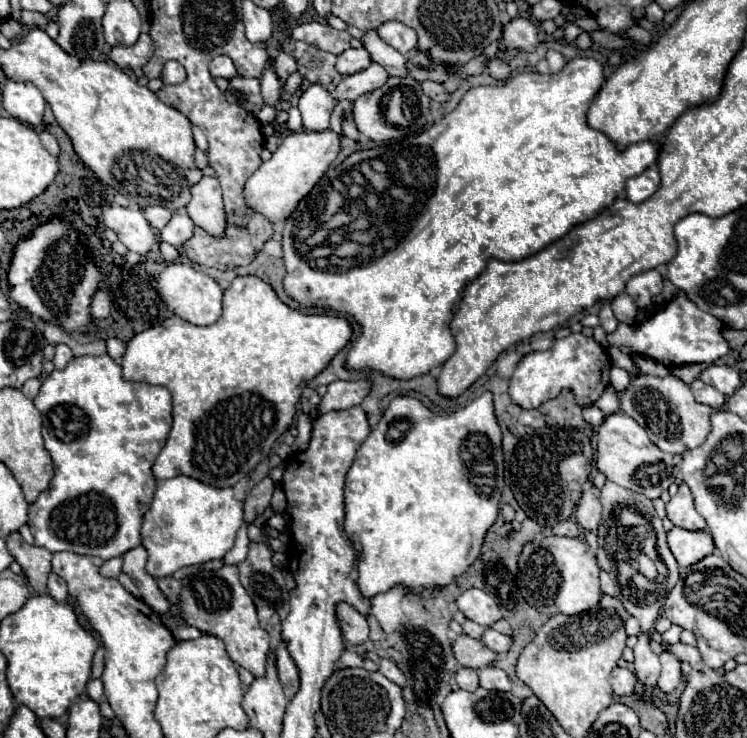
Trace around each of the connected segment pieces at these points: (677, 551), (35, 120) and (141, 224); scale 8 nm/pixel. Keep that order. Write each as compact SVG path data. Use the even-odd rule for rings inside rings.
M673 526L667 532L667 544L681 568L689 568L715 552L715 542L707 530L687 530Z
M7 80L5 86L3 86L3 96L1 98L3 98L5 110L13 118L17 118L17 120L21 120L29 126L41 126L45 100L33 84Z
M111 204L103 212L103 220L105 226L117 234L121 244L141 256L145 256L157 244L157 234L139 208L123 208Z

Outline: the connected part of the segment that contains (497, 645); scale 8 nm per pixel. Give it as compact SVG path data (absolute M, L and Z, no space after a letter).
M487 628L487 632L483 634L481 640L483 640L491 650L495 650L495 652L507 652L507 650L511 648L511 644L513 644L511 636L505 636L505 634L501 634L501 632L495 632L493 628Z

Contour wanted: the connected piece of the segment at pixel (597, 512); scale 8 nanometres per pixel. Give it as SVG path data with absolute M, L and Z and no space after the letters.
M595 484L583 490L581 500L577 504L575 520L581 528L597 532L597 526L601 522L601 502L599 502L599 488Z

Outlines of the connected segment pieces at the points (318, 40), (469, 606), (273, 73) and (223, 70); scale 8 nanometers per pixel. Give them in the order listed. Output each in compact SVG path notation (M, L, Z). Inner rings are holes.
M325 22L299 24L291 30L291 36L295 40L303 40L307 44L313 44L313 46L333 52L333 54L345 52L349 48L349 40L351 40L347 30L335 30Z
M469 588L457 598L457 608L481 626L493 626L501 618L501 610L493 596L479 588Z
M271 60L269 66L265 68L263 76L261 76L261 94L263 94L265 104L277 106L279 104L279 92L281 92L279 76L277 76L277 70L273 68L273 60Z
M215 56L209 64L209 72L213 78L225 78L225 80L231 80L237 76L237 70L227 56Z

